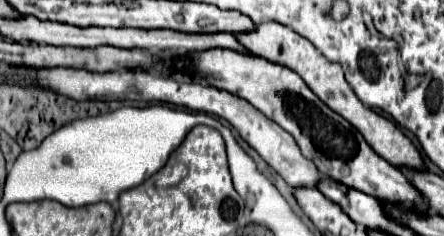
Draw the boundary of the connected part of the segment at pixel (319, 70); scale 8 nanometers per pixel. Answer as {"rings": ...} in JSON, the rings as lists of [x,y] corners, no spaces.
{"rings":[[[265,23],[259,25],[257,31],[253,33],[245,33],[245,35],[237,35],[237,39],[241,41],[243,47],[247,47],[249,51],[253,51],[255,55],[269,59],[271,63],[281,63],[283,67],[289,67],[291,71],[297,71],[297,75],[301,75],[301,79],[305,79],[307,87],[333,111],[337,111],[341,117],[345,117],[349,123],[353,123],[353,127],[357,127],[357,131],[361,131],[361,135],[365,137],[365,141],[373,147],[373,151],[377,151],[377,155],[383,155],[385,161],[397,165],[397,167],[405,167],[405,169],[419,169],[425,171],[427,167],[423,165],[421,153],[417,151],[417,147],[411,143],[411,139],[407,139],[401,129],[385,119],[383,115],[375,113],[373,109],[365,107],[357,95],[353,95],[353,89],[345,83],[343,71],[341,67],[337,67],[335,63],[327,61],[317,47],[307,41],[305,37],[301,37],[299,33],[295,33],[293,29],[279,25],[279,23]]]}

